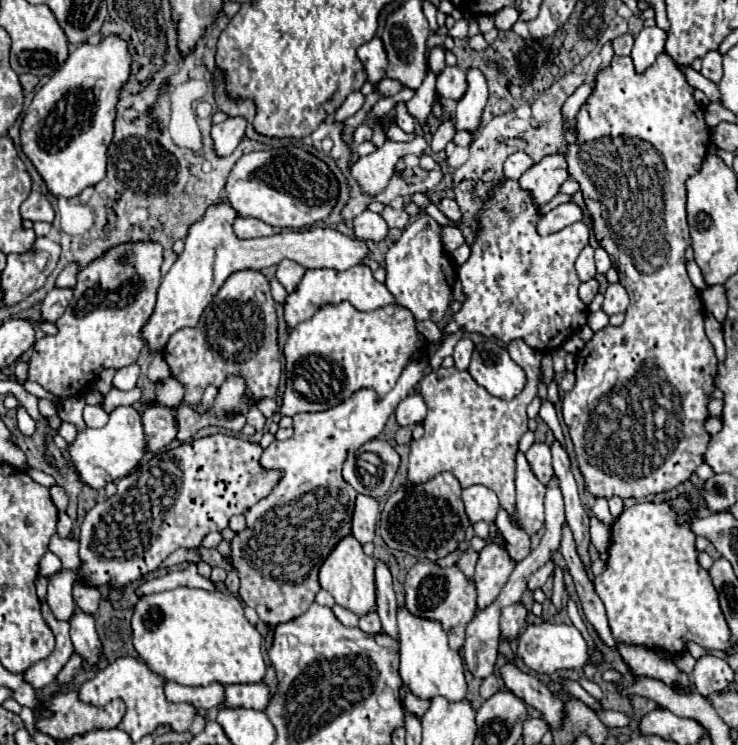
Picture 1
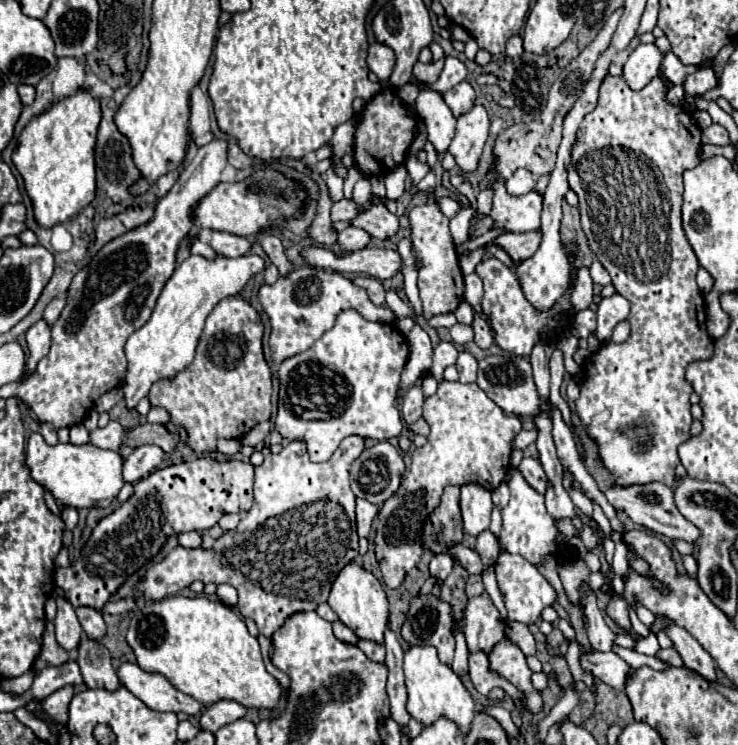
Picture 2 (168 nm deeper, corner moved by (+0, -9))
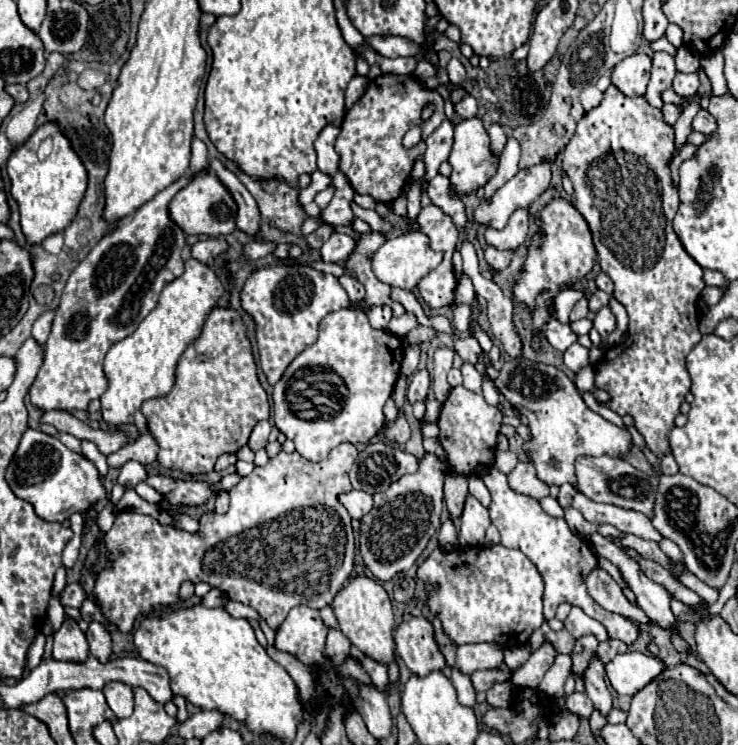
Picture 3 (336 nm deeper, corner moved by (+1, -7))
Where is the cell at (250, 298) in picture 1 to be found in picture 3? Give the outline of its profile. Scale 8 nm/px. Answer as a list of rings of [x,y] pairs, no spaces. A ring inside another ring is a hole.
[[[215,307],[203,325],[203,335],[181,355],[171,393],[165,397],[147,399],[141,411],[147,419],[149,431],[159,443],[157,461],[167,469],[181,469],[189,475],[209,473],[219,455],[241,449],[247,443],[255,423],[269,419],[269,397],[257,377],[257,365],[243,317],[231,307]]]

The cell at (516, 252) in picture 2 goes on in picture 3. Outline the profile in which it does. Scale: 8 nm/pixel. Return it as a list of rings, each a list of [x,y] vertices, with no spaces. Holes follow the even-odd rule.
[[[487,245],[487,247],[485,247],[485,259],[487,259],[487,263],[489,263],[489,267],[491,267],[493,271],[505,269],[505,267],[511,263],[513,255],[515,255],[513,249],[499,251],[499,249],[495,249],[493,245]]]

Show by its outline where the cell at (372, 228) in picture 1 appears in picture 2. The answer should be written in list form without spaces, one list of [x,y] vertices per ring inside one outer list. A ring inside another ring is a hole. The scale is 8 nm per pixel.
[[[346,227],[342,233],[338,233],[338,245],[348,253],[366,247],[368,241],[370,241],[370,235],[356,227]]]

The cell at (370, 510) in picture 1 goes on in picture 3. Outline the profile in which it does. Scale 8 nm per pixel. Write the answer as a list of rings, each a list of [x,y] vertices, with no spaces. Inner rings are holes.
[[[349,491],[349,493],[341,495],[341,503],[349,511],[349,515],[357,521],[361,521],[373,509],[373,497],[369,493],[361,493],[361,491]]]

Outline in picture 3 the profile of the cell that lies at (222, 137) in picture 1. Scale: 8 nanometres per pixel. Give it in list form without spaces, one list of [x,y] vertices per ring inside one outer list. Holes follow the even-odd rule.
[[[183,175],[173,181],[167,189],[159,191],[151,201],[135,211],[135,215],[121,225],[117,225],[111,233],[107,233],[89,253],[87,257],[71,271],[55,319],[51,327],[51,335],[45,343],[45,361],[29,389],[31,405],[45,411],[65,409],[65,411],[87,411],[93,399],[99,399],[107,387],[107,375],[103,371],[103,359],[107,351],[127,335],[131,335],[137,325],[155,309],[161,289],[177,279],[183,273],[183,247],[185,233],[169,215],[169,201],[189,185],[193,175]]]

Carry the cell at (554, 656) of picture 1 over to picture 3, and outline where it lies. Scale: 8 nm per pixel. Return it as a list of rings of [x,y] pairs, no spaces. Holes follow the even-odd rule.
[[[623,653],[605,665],[613,689],[621,695],[637,693],[637,689],[643,689],[663,669],[665,665],[659,659],[645,653]]]

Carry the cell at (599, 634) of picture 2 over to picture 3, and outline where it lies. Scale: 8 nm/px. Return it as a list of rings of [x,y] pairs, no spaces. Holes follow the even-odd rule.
[[[595,653],[589,661],[589,667],[585,671],[585,693],[587,697],[593,701],[593,705],[601,711],[601,713],[609,713],[611,711],[611,693],[603,681],[605,669],[603,669],[603,661],[599,659],[599,655]]]

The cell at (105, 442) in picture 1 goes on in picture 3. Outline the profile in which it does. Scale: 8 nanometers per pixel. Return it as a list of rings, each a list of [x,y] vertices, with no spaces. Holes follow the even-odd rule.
[[[27,429],[19,449],[5,473],[13,493],[35,507],[35,513],[45,521],[65,521],[71,513],[87,511],[91,505],[107,499],[105,483],[91,459],[67,449],[57,437],[45,435],[39,429]]]

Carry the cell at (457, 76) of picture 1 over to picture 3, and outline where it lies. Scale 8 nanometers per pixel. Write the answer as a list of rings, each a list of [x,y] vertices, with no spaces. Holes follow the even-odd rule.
[[[465,93],[465,97],[459,103],[455,103],[455,113],[461,119],[475,117],[477,115],[477,101],[475,101],[475,97],[471,93]]]

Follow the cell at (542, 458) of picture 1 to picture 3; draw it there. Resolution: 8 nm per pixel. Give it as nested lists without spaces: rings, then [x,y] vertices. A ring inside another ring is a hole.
[[[519,461],[517,467],[507,475],[509,487],[517,493],[531,495],[535,499],[549,497],[549,487],[537,477],[537,471],[531,461]]]

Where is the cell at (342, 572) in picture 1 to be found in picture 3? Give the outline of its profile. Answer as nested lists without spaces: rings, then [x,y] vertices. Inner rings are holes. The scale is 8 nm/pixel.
[[[357,575],[349,579],[343,589],[333,599],[333,611],[339,621],[339,629],[351,639],[351,643],[373,657],[375,661],[389,663],[395,659],[395,641],[393,641],[393,609],[387,591],[373,579]]]

